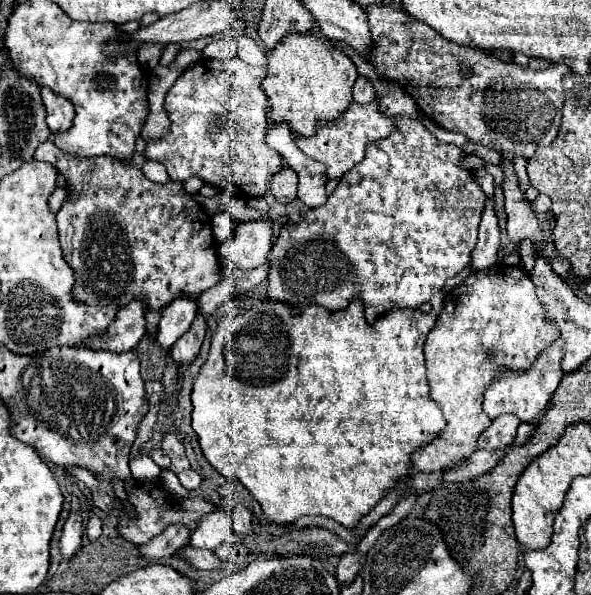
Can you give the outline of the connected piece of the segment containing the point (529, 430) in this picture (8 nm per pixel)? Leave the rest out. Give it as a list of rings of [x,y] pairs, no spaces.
[[[521,423],[519,429],[517,429],[517,435],[515,435],[515,441],[509,447],[505,447],[505,449],[511,449],[511,447],[527,443],[531,439],[531,435],[535,433],[535,429],[537,429],[537,423]]]

